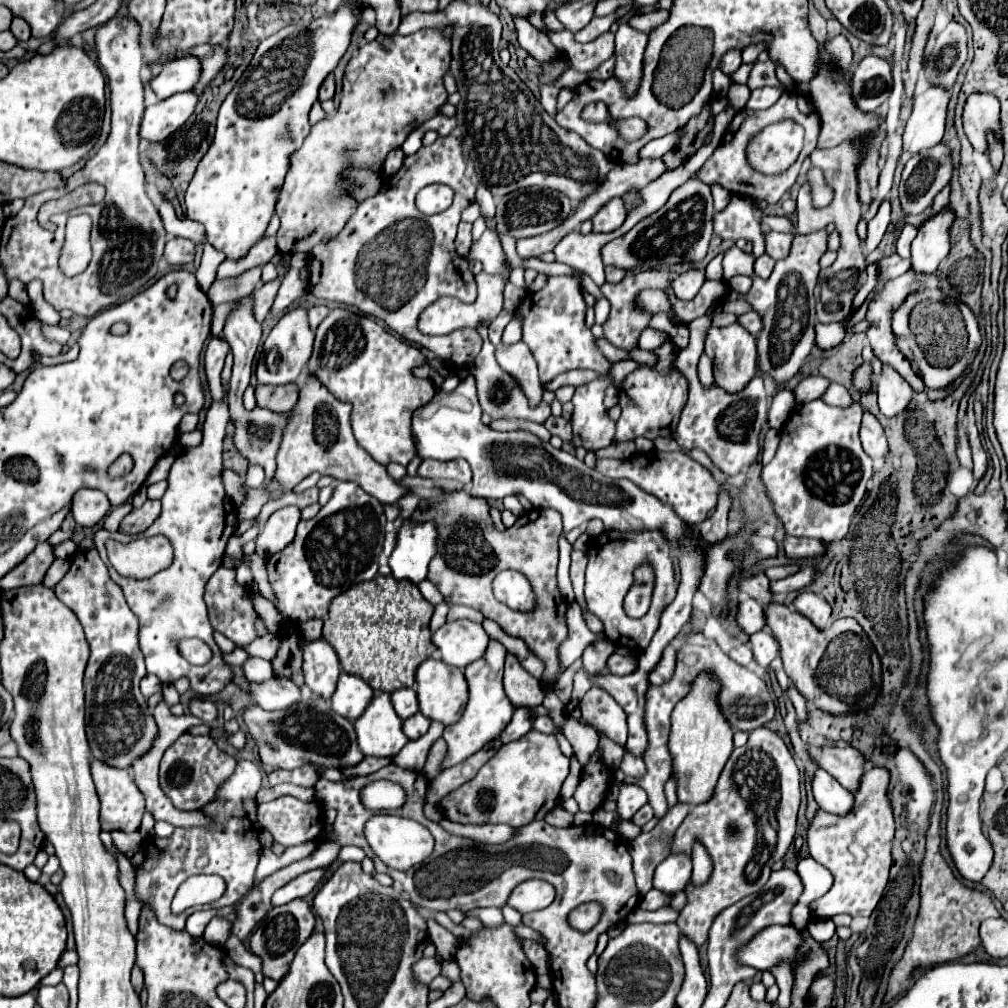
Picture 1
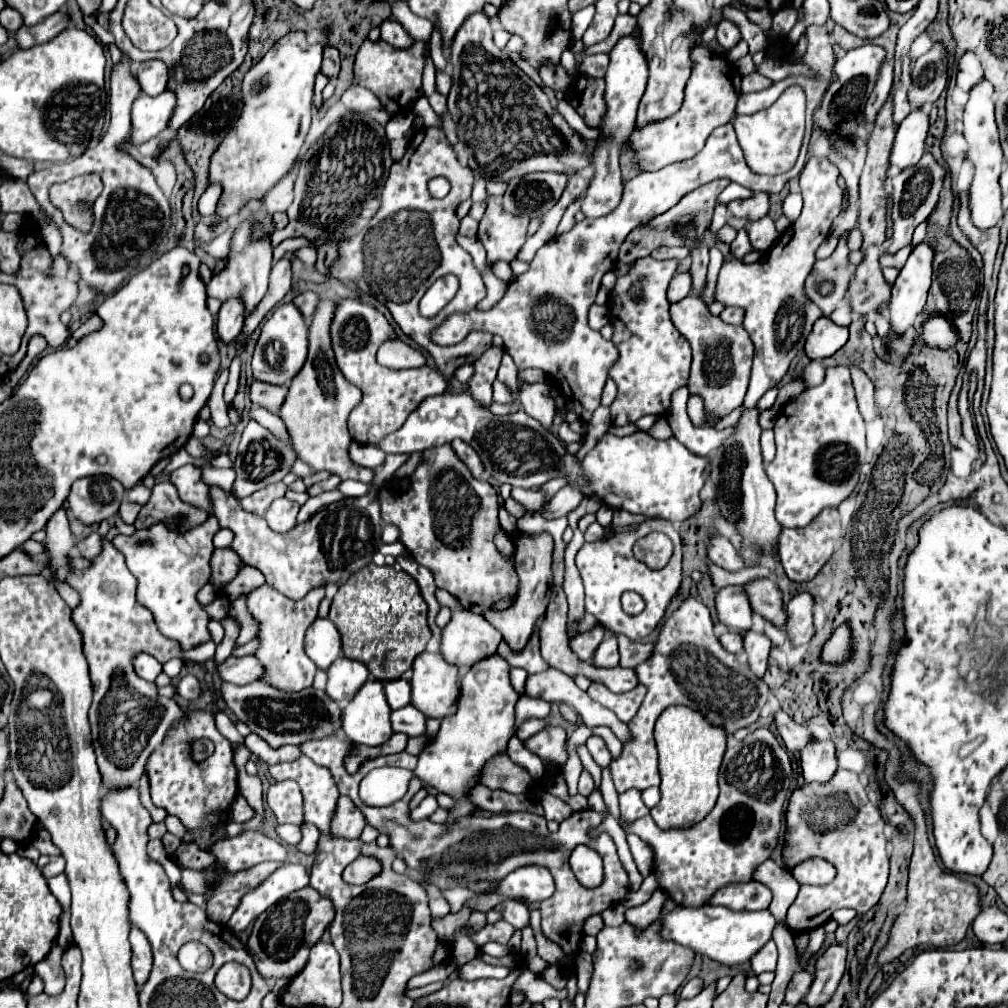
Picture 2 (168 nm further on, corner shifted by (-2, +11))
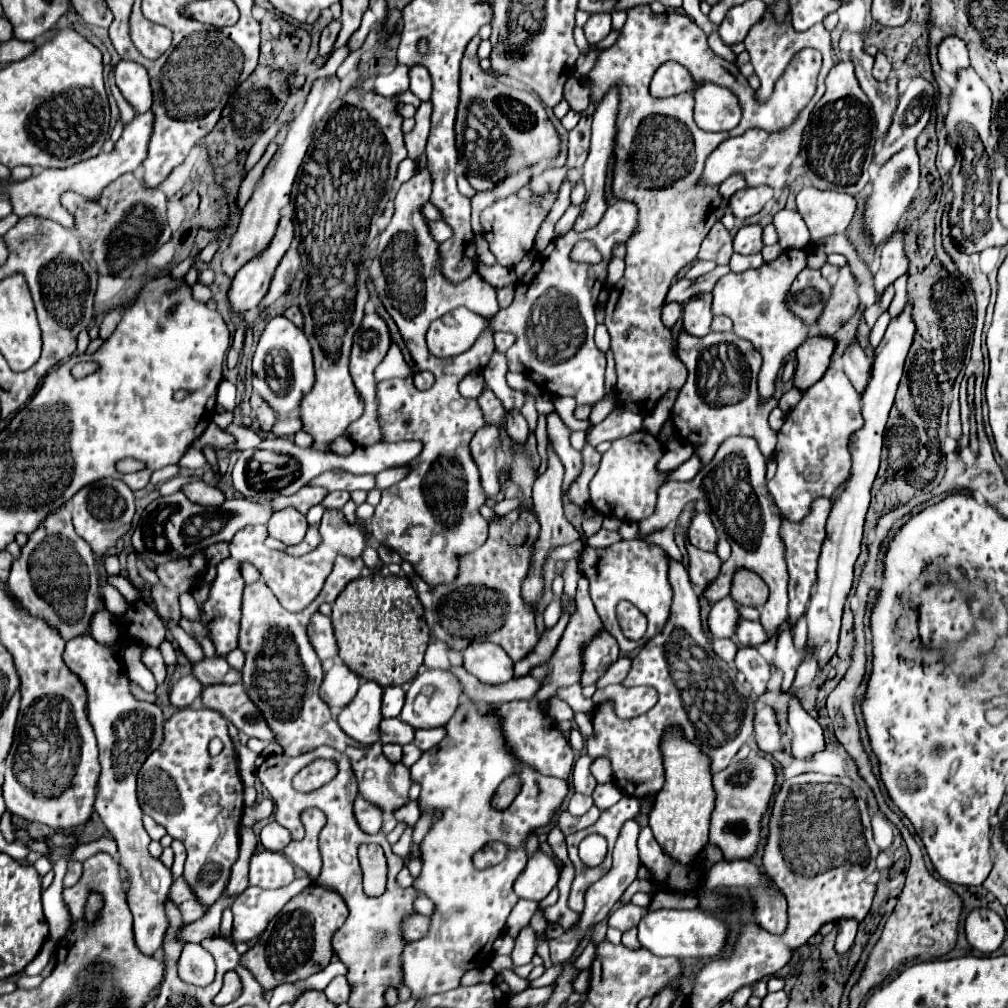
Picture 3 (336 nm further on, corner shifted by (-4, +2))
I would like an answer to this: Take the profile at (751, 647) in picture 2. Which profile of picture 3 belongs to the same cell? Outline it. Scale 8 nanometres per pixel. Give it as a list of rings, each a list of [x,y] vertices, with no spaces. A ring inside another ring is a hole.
[[[740,647],[734,663],[736,669],[742,671],[746,681],[752,685],[752,691],[756,695],[762,695],[770,679],[770,665],[762,659],[762,655],[754,647]]]

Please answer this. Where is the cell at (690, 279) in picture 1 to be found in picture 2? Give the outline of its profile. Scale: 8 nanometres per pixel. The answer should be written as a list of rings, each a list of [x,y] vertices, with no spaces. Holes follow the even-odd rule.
[[[690,272],[684,274],[676,274],[668,286],[668,300],[670,302],[678,302],[682,298],[686,298],[692,290],[692,276]]]

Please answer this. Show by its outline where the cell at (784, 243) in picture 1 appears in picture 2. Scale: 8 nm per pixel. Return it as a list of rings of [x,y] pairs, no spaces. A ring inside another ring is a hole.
[[[766,216],[762,220],[756,220],[756,222],[750,222],[748,224],[748,236],[750,236],[750,242],[752,242],[754,250],[766,252],[778,240],[780,232],[776,230],[774,220],[770,216]]]

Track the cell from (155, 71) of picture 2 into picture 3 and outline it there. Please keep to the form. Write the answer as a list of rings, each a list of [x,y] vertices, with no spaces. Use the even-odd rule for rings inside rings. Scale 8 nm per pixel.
[[[120,61],[114,65],[114,79],[122,97],[134,107],[136,113],[146,113],[152,107],[152,89],[148,71],[130,61]]]

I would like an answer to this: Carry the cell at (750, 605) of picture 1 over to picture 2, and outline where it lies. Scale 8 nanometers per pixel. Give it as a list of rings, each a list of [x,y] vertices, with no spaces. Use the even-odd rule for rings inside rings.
[[[726,586],[716,594],[718,620],[730,630],[750,630],[752,608],[742,586]]]

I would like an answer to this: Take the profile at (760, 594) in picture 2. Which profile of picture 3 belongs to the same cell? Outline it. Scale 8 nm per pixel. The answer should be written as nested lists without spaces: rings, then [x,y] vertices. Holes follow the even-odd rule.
[[[738,569],[732,577],[732,589],[730,597],[738,605],[750,605],[750,607],[762,607],[768,599],[768,585],[764,579],[750,571],[750,569]]]

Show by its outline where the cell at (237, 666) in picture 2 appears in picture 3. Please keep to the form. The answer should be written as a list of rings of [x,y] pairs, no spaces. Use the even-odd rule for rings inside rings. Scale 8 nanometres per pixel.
[[[204,657],[196,663],[192,663],[192,675],[202,685],[214,685],[214,683],[238,683],[240,671],[232,669],[226,659],[222,657]]]

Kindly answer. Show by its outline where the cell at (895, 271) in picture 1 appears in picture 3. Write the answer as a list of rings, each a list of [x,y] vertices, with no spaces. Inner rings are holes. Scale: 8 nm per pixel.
[[[886,310],[877,320],[874,327],[871,329],[869,334],[869,340],[874,349],[877,348],[880,341],[882,340],[887,326],[890,322],[890,315]]]

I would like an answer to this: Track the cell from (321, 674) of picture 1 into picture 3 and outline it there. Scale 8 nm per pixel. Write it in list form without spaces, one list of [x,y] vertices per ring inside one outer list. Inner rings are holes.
[[[316,611],[308,623],[308,637],[312,647],[316,649],[318,657],[324,659],[334,659],[338,655],[338,647],[336,647],[336,637],[334,637],[334,629],[330,623],[328,615],[322,615],[320,611]]]

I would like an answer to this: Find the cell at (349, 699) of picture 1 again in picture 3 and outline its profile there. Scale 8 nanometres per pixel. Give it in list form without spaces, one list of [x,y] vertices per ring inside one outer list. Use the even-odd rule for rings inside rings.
[[[336,663],[324,675],[324,681],[320,685],[320,697],[330,707],[344,707],[356,695],[360,681],[362,679],[354,671],[350,671],[344,663]]]

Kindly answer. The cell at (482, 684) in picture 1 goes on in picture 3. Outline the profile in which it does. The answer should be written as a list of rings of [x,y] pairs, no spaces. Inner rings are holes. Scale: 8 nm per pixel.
[[[462,699],[458,711],[448,721],[446,729],[448,729],[448,735],[438,745],[426,751],[410,769],[412,783],[420,785],[420,797],[418,797],[420,811],[422,815],[426,813],[432,817],[432,827],[420,843],[422,871],[416,877],[412,887],[434,903],[434,913],[430,915],[428,933],[418,941],[410,941],[400,955],[402,985],[406,985],[412,991],[412,999],[424,999],[428,995],[456,989],[466,971],[480,969],[490,963],[492,953],[494,953],[492,945],[504,933],[506,919],[510,911],[514,909],[514,905],[518,903],[518,897],[512,885],[516,877],[520,875],[520,871],[524,871],[526,861],[528,861],[524,845],[536,829],[548,827],[552,823],[554,815],[560,811],[564,797],[570,791],[568,779],[544,777],[536,773],[534,769],[526,767],[526,769],[520,769],[520,777],[522,777],[520,795],[514,799],[514,803],[508,809],[496,811],[488,801],[492,799],[496,787],[516,769],[516,761],[512,761],[508,751],[504,751],[506,745],[504,745],[504,737],[500,731],[500,719],[496,719],[494,715],[484,717],[478,705],[474,705],[468,699]],[[436,811],[440,811],[442,817],[436,817]],[[490,841],[506,843],[510,851],[506,859],[500,865],[496,865],[496,869],[478,871],[472,865],[472,855]]]

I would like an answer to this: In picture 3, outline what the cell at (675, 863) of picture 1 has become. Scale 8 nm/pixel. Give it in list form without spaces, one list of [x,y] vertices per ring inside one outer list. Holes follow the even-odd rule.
[[[628,903],[628,905],[620,907],[620,909],[616,909],[616,911],[608,917],[608,927],[614,927],[614,929],[618,929],[620,933],[624,933],[624,931],[628,931],[628,929],[632,929],[632,927],[638,925],[642,913],[644,913],[642,907],[636,907],[636,905]]]

